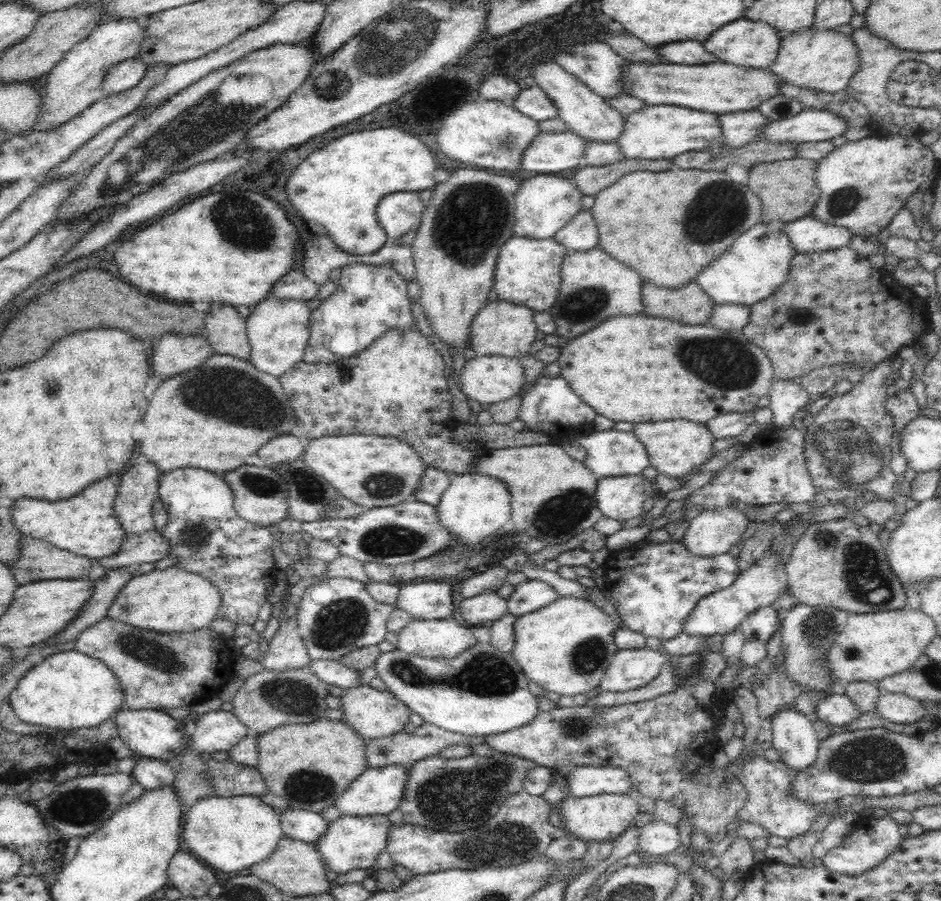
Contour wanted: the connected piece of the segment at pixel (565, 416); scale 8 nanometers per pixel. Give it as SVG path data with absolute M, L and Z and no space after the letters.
M544 375L535 379L535 384L528 393L521 397L521 412L518 420L526 424L525 430L548 433L552 426L578 426L589 424L595 420L597 413L588 406L570 387L568 381L560 376Z

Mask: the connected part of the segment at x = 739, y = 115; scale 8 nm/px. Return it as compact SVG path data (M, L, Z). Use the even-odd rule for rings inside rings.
M737 110L719 114L720 129L728 147L736 149L756 141L770 122L757 110Z

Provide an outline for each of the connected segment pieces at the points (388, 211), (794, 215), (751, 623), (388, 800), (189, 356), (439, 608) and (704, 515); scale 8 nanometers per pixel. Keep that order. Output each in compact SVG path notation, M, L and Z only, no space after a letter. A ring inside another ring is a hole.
M395 192L380 200L376 218L385 230L389 242L407 233L412 226L419 227L426 204L415 192Z
M794 158L772 163L758 163L749 172L748 187L762 202L760 222L792 222L810 216L818 204L820 189L816 184L818 162L809 159Z
M772 605L762 606L754 613L748 614L740 626L745 640L760 640L761 642L768 642L772 640L774 632L778 630L781 622L778 621L778 612L772 608Z
M402 766L368 767L360 776L357 776L334 801L334 806L342 815L366 816L388 815L398 808L403 795L408 768Z
M166 333L152 349L152 372L162 380L191 371L213 354L209 339L204 335Z
M416 580L399 587L394 608L408 612L413 620L452 619L455 608L450 584L442 580Z
M736 507L704 510L689 520L681 542L694 556L724 554L742 538L748 518Z

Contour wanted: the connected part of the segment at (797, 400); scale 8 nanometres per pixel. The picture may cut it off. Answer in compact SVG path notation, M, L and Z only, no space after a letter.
M792 379L775 380L768 395L769 408L774 413L773 424L778 428L792 425L795 414L813 400L804 387Z

